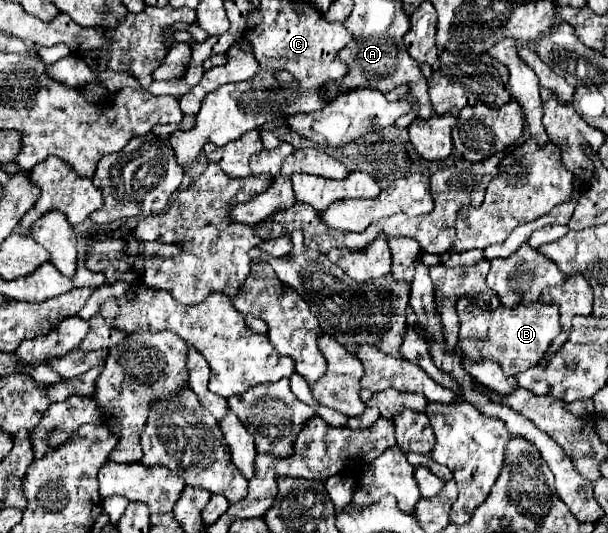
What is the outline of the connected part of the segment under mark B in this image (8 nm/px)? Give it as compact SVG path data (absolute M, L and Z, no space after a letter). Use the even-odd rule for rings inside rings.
M463 297L457 301L457 315L461 319L461 331L459 331L461 353L475 361L479 359L497 361L507 375L517 375L537 365L547 347L551 345L551 341L555 339L555 335L559 335L561 331L559 309L555 309L555 305L543 305L543 303L517 305L517 307L499 305L495 311L487 311Z

